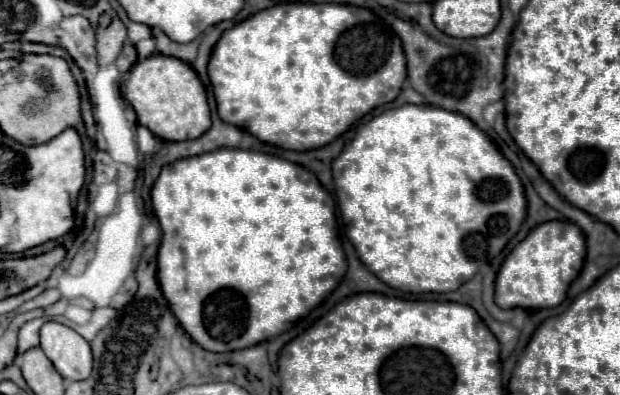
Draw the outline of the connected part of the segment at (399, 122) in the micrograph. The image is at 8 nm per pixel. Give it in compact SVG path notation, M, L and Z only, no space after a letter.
M402 105L396 109L386 109L384 113L372 117L366 125L362 125L356 131L356 137L352 143L332 161L332 177L334 177L334 189L338 197L338 207L342 213L342 221L346 225L346 235L352 241L360 261L386 285L408 291L408 293L448 293L456 291L462 283L472 279L472 275L492 261L504 245L518 233L524 217L526 217L526 197L524 197L524 187L510 165L510 161L494 147L494 143L464 115L452 113L440 107L432 105Z

